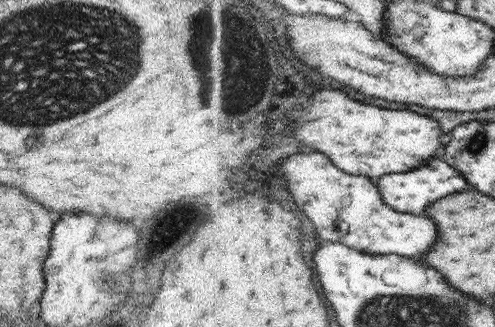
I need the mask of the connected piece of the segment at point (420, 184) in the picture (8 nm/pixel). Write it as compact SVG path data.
M442 158L430 159L424 165L408 172L392 173L377 180L378 188L384 196L384 202L400 212L412 212L412 214L426 214L428 206L432 206L436 200L442 200L454 192L466 190L468 182L462 178L462 172L455 165L448 164Z

